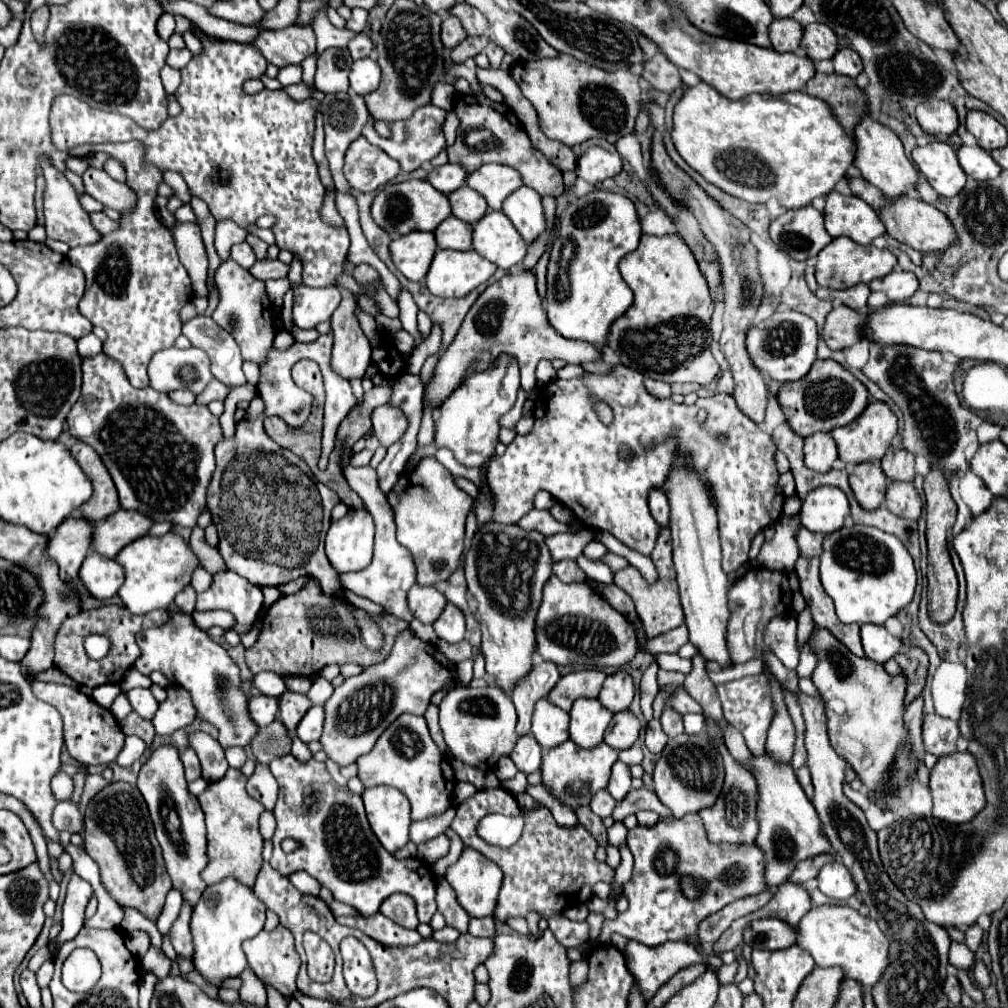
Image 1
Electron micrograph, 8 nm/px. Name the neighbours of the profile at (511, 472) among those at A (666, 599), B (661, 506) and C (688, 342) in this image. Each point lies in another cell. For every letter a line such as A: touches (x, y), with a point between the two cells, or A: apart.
A: touches (656, 541)
B: touches (649, 508)
C: touches (633, 369)

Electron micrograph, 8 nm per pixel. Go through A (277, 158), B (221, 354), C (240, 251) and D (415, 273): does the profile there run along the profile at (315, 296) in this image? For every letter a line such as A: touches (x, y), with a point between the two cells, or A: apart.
A: touches (317, 287)
B: apart
C: apart
D: apart

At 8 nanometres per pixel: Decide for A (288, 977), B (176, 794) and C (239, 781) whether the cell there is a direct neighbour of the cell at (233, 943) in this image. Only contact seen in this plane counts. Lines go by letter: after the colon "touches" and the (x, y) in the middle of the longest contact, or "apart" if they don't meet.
A: touches (244, 951)
B: touches (200, 896)
C: touches (235, 879)

